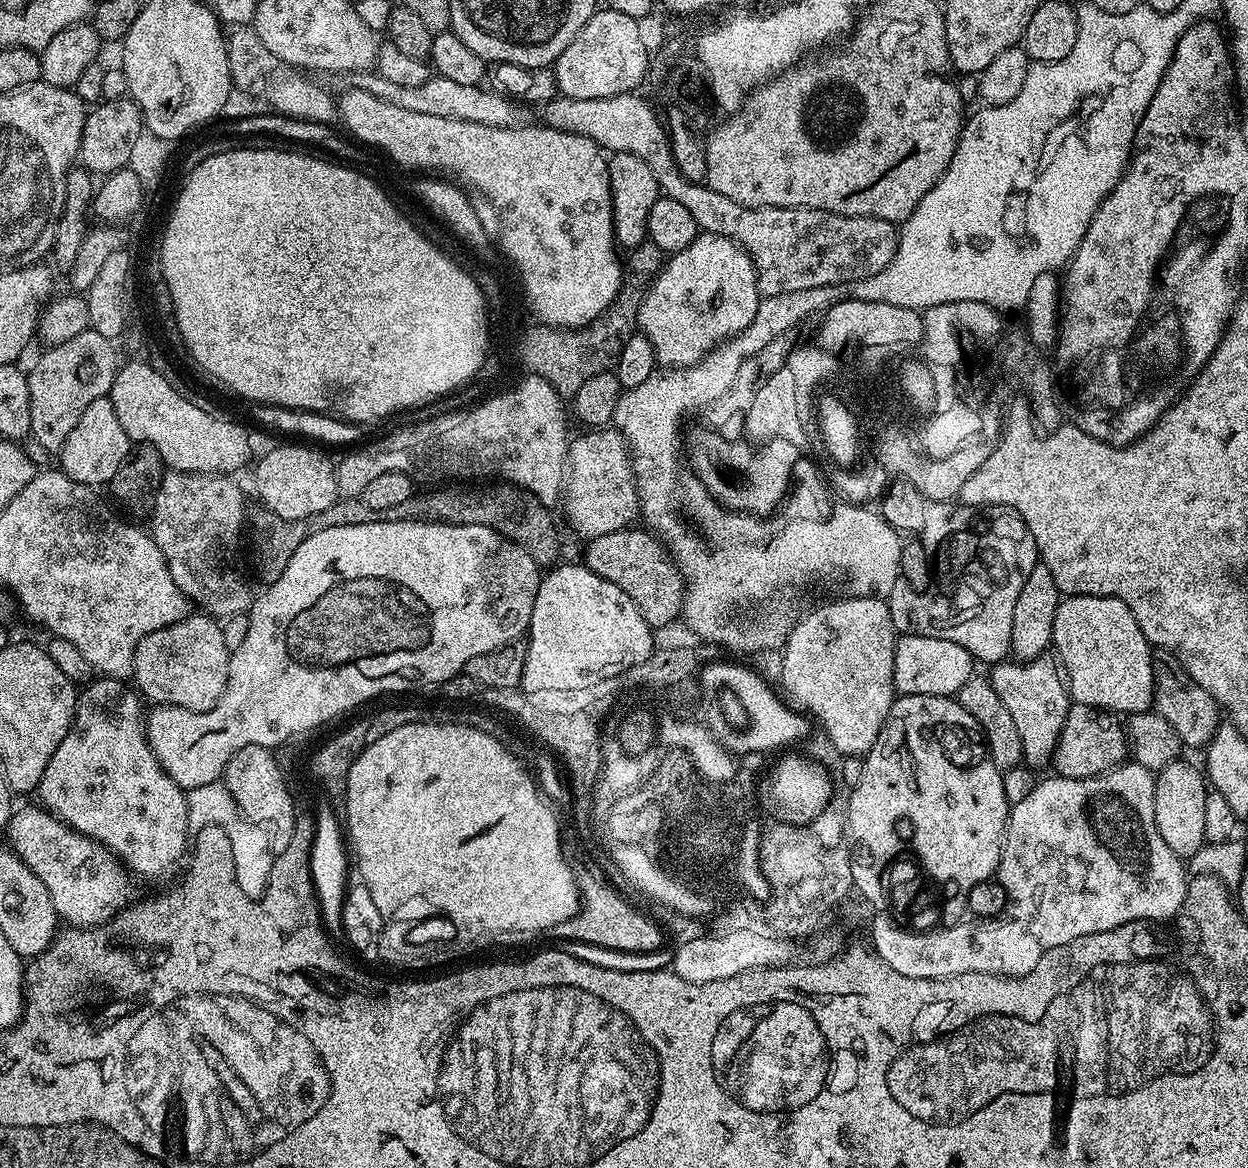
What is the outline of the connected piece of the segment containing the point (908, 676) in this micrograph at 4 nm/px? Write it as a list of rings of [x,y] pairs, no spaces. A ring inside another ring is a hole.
[[[901,635],[894,650],[893,689],[899,695],[934,694],[955,697],[974,674],[974,661],[966,646],[950,642],[946,638]]]

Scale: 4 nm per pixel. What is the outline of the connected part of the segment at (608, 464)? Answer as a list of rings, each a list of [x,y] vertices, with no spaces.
[[[608,426],[603,430],[585,431],[585,436],[580,436],[571,441],[568,446],[568,462],[566,465],[566,483],[562,489],[562,504],[564,500],[564,512],[568,515],[568,524],[583,538],[591,538],[593,536],[601,536],[602,534],[614,534],[614,530],[622,530],[629,527],[633,523],[632,519],[637,519],[640,510],[640,495],[636,489],[636,476],[632,472],[632,458],[628,451],[628,443],[624,440],[624,435],[617,432],[615,427]]]

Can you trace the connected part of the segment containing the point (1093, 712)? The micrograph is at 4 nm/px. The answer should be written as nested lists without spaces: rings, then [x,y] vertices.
[[[1073,703],[1068,709],[1068,717],[1062,726],[1056,752],[1052,756],[1051,767],[1055,775],[1081,780],[1091,776],[1101,776],[1112,768],[1119,768],[1129,755],[1128,737],[1123,723],[1104,708]]]

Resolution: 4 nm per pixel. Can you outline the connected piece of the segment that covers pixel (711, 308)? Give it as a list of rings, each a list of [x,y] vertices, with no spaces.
[[[700,232],[694,238],[694,242],[686,246],[686,250],[673,252],[667,257],[664,267],[643,293],[638,328],[653,347],[657,365],[668,370],[686,368],[700,363],[725,340],[746,330],[746,326],[754,322],[754,314],[758,314],[761,299],[756,268],[752,265],[752,259],[749,258],[746,249],[725,236]]]

